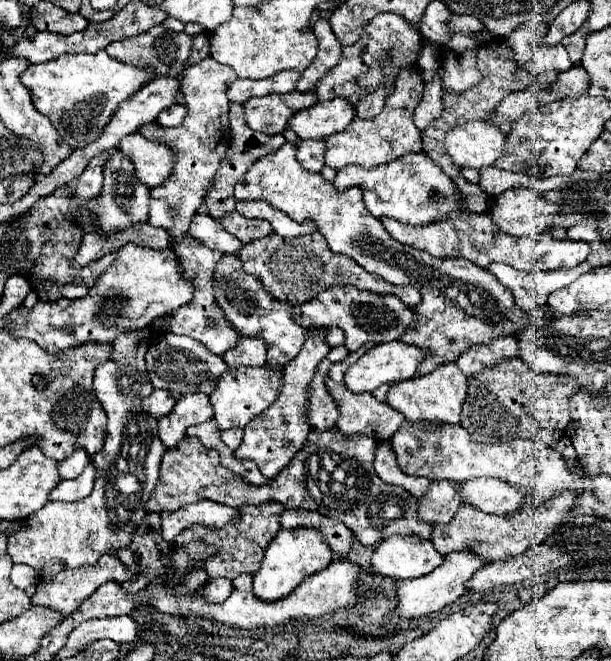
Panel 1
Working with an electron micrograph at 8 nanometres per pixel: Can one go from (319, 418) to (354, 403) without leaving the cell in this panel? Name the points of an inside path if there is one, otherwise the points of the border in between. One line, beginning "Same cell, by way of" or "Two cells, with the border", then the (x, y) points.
Two cells, with the border (337, 427), (340, 415), (339, 408), (331, 394), (327, 393), (326, 378), (330, 368), (336, 362), (344, 360), (349, 352)

